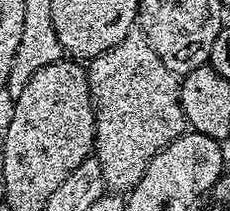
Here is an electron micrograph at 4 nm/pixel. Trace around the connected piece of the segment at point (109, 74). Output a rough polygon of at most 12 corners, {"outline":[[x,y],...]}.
{"outline":[[133,28],[85,66],[103,184],[129,192],[188,129]]}

